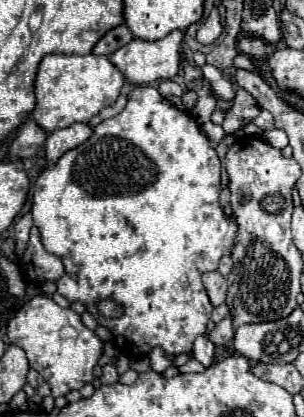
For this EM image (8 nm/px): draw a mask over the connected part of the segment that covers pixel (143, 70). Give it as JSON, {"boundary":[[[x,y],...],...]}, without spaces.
{"boundary":[[[171,31],[165,39],[159,41],[143,41],[143,39],[133,39],[131,43],[119,47],[109,59],[111,63],[125,75],[127,81],[135,85],[151,85],[161,79],[173,79],[179,71],[181,57],[179,57],[179,47],[183,43],[183,33],[181,31]]]}

